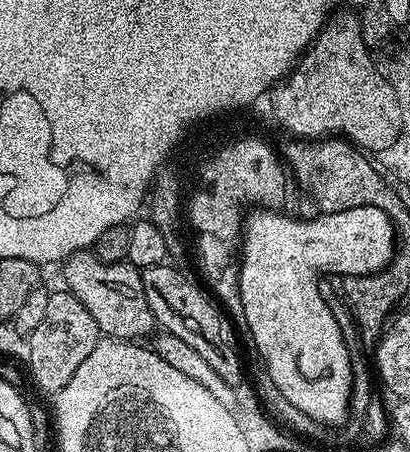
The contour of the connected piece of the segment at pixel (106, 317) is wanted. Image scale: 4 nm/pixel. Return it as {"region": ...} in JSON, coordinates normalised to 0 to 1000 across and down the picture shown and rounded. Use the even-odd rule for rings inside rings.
{"region":[[[227,555],[188,558],[149,586],[159,635],[234,704],[234,721],[251,746],[280,752],[344,754],[366,732],[378,732],[380,710],[351,659],[351,624],[339,595],[315,580],[259,584]]]}

